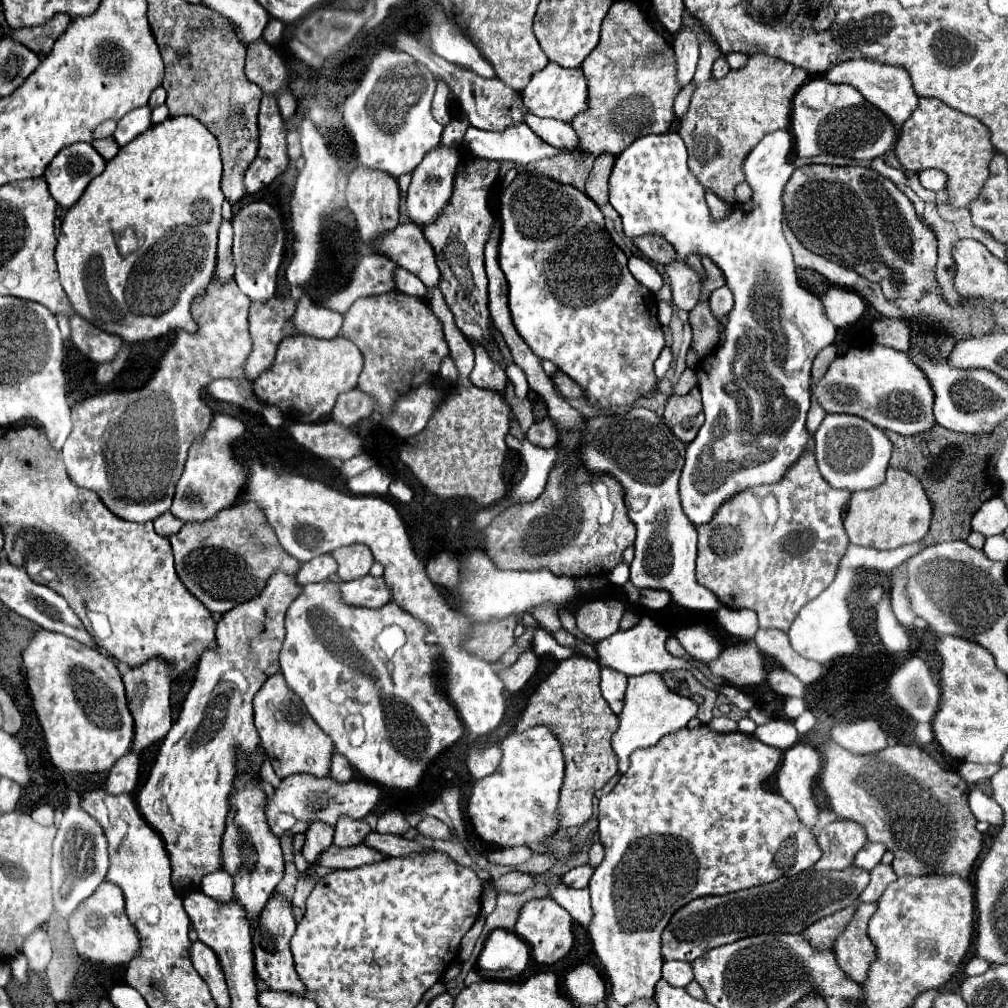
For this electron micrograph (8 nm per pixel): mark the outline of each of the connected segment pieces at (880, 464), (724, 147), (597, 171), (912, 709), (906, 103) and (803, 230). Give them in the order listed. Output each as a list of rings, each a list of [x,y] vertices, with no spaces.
[[[826,414],[814,434],[814,454],[818,468],[830,486],[846,488],[850,492],[870,490],[880,486],[886,478],[888,462],[892,456],[892,442],[884,430],[876,428],[860,416]]]
[[[684,14],[684,26],[696,26],[696,30],[700,34],[700,60],[698,60],[693,77],[694,82],[698,84],[698,88],[692,94],[688,112],[680,118],[678,134],[688,148],[688,168],[696,174],[700,184],[704,188],[712,190],[718,198],[734,204],[734,188],[736,188],[736,184],[744,182],[744,174],[742,174],[742,168],[740,168],[742,160],[772,130],[788,130],[792,98],[794,98],[796,90],[806,82],[808,74],[802,68],[796,68],[796,66],[792,66],[784,60],[770,58],[770,56],[764,56],[764,54],[754,54],[754,56],[748,58],[748,64],[742,70],[728,72],[726,78],[713,80],[711,78],[711,67],[714,60],[722,52],[718,50],[718,46],[710,40],[710,36],[702,30],[702,26],[690,14]]]
[[[614,154],[596,156],[594,168],[586,180],[586,194],[598,206],[604,206],[608,202],[608,178],[612,172],[612,164],[614,164]]]
[[[918,656],[908,658],[888,678],[888,692],[916,722],[930,722],[936,714],[940,688],[926,662]]]
[[[848,60],[848,62],[840,62],[840,64],[832,66],[824,74],[824,78],[834,84],[852,84],[854,88],[858,88],[860,94],[868,102],[872,102],[888,118],[892,118],[896,128],[900,128],[908,120],[908,116],[914,112],[914,108],[918,104],[918,96],[910,84],[910,76],[902,66],[888,66],[888,64],[882,64],[876,60]]]
[[[806,164],[794,170],[792,178],[784,188],[784,214],[790,230],[796,238],[812,252],[844,266],[856,270],[860,276],[868,278],[882,286],[884,296],[904,312],[904,322],[908,322],[912,334],[920,334],[924,330],[944,330],[944,334],[952,334],[956,340],[976,338],[984,334],[992,334],[998,330],[996,322],[988,318],[988,314],[980,314],[980,310],[972,310],[972,306],[950,306],[938,288],[936,282],[936,236],[916,218],[912,202],[884,176],[866,166],[826,166],[826,164]]]

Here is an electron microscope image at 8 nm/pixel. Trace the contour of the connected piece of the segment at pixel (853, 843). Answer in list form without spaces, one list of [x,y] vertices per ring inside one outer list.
[[[838,818],[828,824],[820,836],[818,844],[822,848],[822,858],[816,862],[816,870],[844,870],[852,864],[854,854],[868,842],[864,826],[858,822],[848,822]]]

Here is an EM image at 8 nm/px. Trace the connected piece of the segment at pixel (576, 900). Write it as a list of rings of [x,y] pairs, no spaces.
[[[552,878],[550,894],[562,908],[568,910],[568,914],[572,916],[574,922],[578,922],[584,930],[588,930],[588,926],[592,922],[592,904],[590,904],[588,888],[572,890],[572,888],[564,886],[560,878]]]

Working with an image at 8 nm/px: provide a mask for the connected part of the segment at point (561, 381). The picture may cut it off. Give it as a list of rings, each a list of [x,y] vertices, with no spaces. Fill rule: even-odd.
[[[558,370],[558,372],[552,374],[550,378],[552,378],[556,390],[558,390],[562,396],[576,396],[576,398],[582,398],[582,396],[584,396],[584,392],[580,390],[580,386],[578,386],[572,378],[568,378],[564,372]]]

